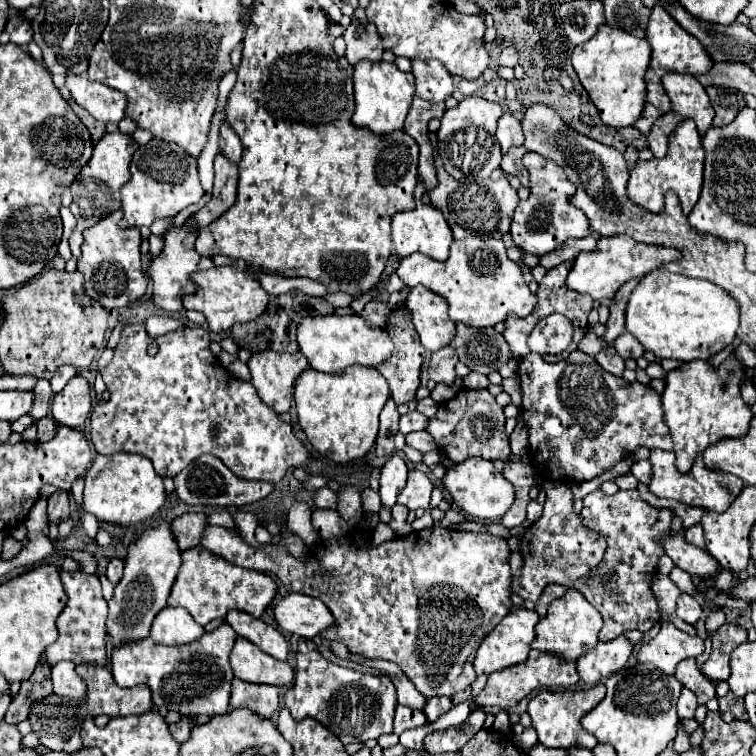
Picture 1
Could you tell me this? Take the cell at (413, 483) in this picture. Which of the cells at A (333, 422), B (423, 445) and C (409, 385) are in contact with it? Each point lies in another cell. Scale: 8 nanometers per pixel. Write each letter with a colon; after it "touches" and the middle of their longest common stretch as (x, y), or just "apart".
A: apart
B: apart
C: apart

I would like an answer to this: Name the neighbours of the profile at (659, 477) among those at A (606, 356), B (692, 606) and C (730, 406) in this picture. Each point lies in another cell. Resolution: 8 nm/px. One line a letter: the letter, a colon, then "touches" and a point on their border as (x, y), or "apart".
A: apart
B: apart
C: touches (677, 468)

